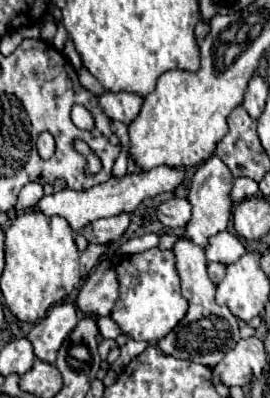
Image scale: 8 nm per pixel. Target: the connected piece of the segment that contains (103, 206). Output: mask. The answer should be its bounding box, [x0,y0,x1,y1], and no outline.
[35,167,187,231]

